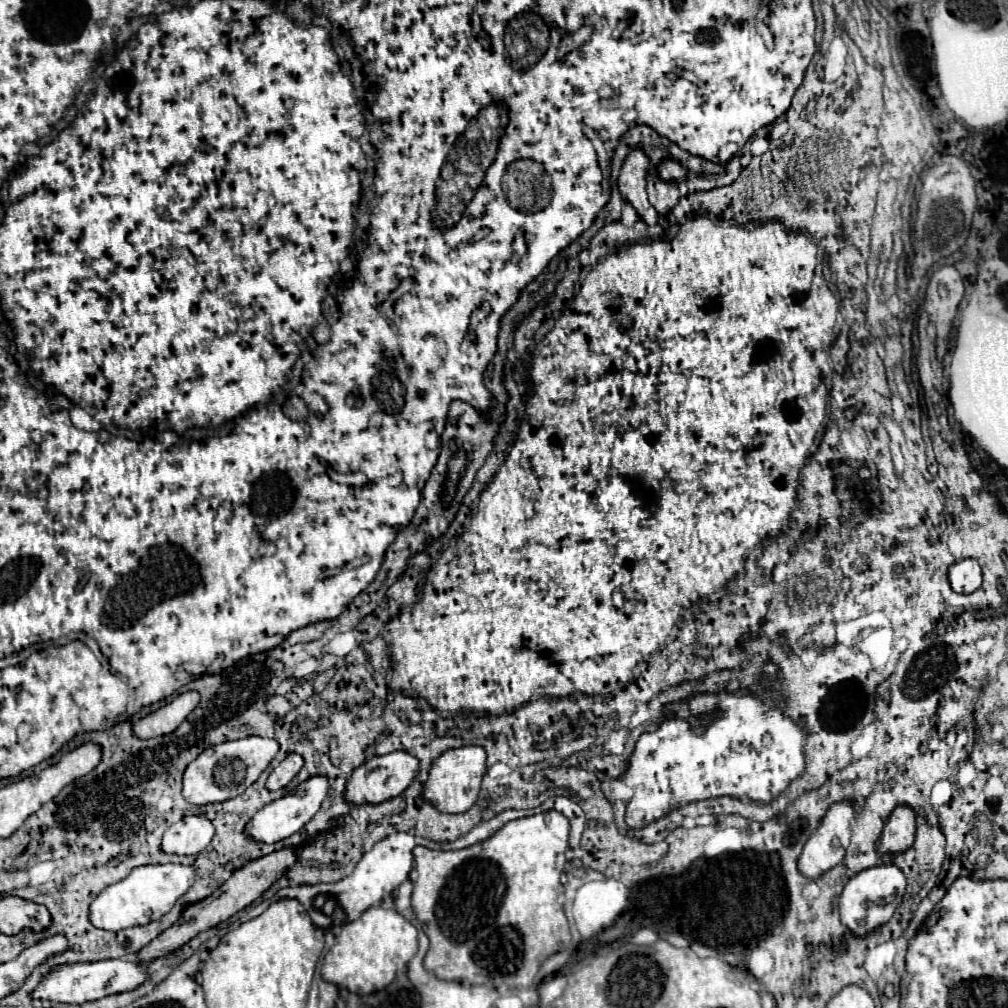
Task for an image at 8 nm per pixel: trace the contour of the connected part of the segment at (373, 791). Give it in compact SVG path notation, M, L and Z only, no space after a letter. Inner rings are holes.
M393 751L393 753L381 755L381 757L373 757L351 773L347 787L345 787L345 801L351 805L365 805L365 803L377 805L387 799L393 799L409 787L409 783L415 779L417 771L419 771L419 763L407 751Z

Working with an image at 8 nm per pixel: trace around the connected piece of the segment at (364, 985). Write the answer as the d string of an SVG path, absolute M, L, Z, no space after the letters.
M381 905L369 907L357 921L344 923L341 933L335 937L335 945L323 959L321 975L325 981L337 987L347 987L357 995L369 995L373 991L385 989L399 967L405 967L417 951L417 929L399 915L395 909L385 909Z

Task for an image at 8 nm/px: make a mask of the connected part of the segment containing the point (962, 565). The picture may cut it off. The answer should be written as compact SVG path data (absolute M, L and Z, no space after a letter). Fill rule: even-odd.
M961 559L949 567L949 583L955 593L973 593L981 587L981 567L975 559Z

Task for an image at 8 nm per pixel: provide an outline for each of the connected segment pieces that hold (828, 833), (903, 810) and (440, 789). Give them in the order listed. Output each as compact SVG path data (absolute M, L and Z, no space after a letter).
M851 799L837 801L827 809L799 857L799 871L805 877L819 877L843 859L851 841L851 819L855 813L857 809Z
M899 805L893 809L885 821L883 833L877 841L877 851L895 853L911 847L915 839L915 811L909 805Z
M477 745L469 747L459 747L459 749L449 749L441 753L431 769L429 769L429 779L423 789L423 799L443 813L465 813L471 809L471 805L477 801L479 795L479 785L485 775L485 749Z

